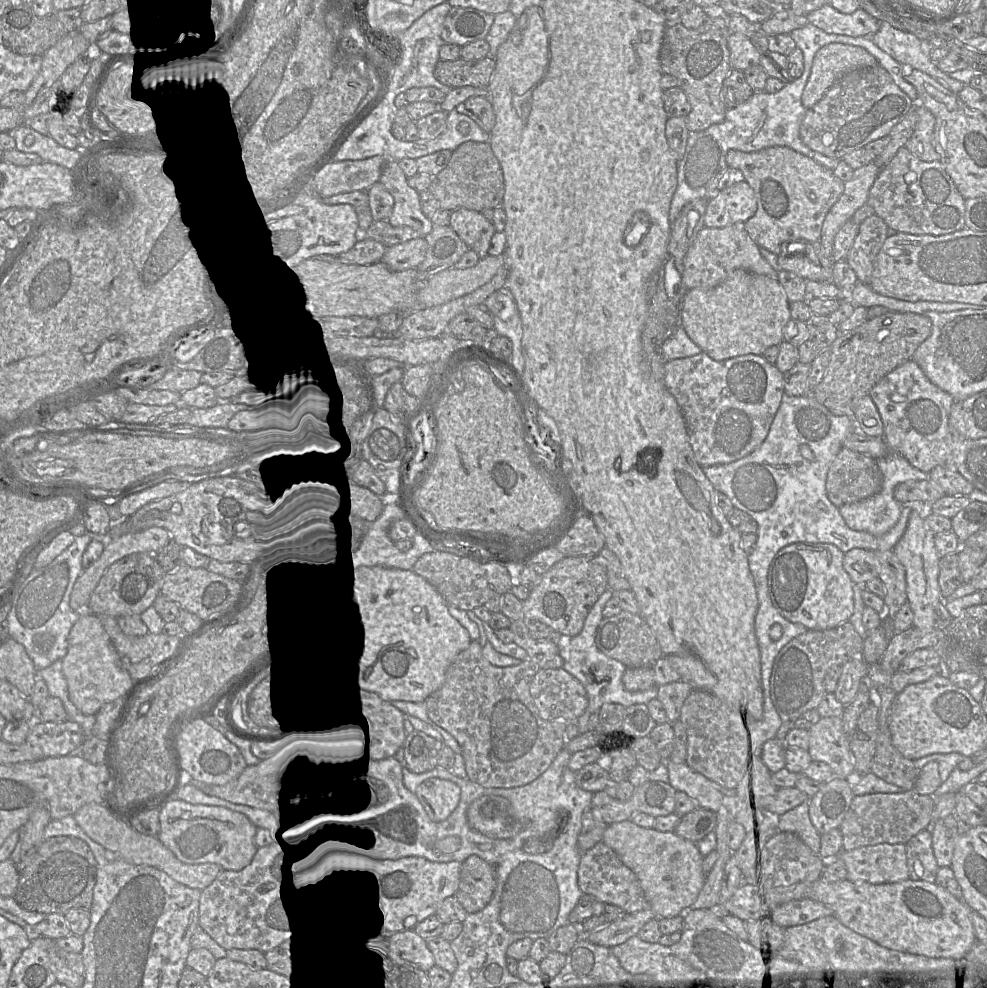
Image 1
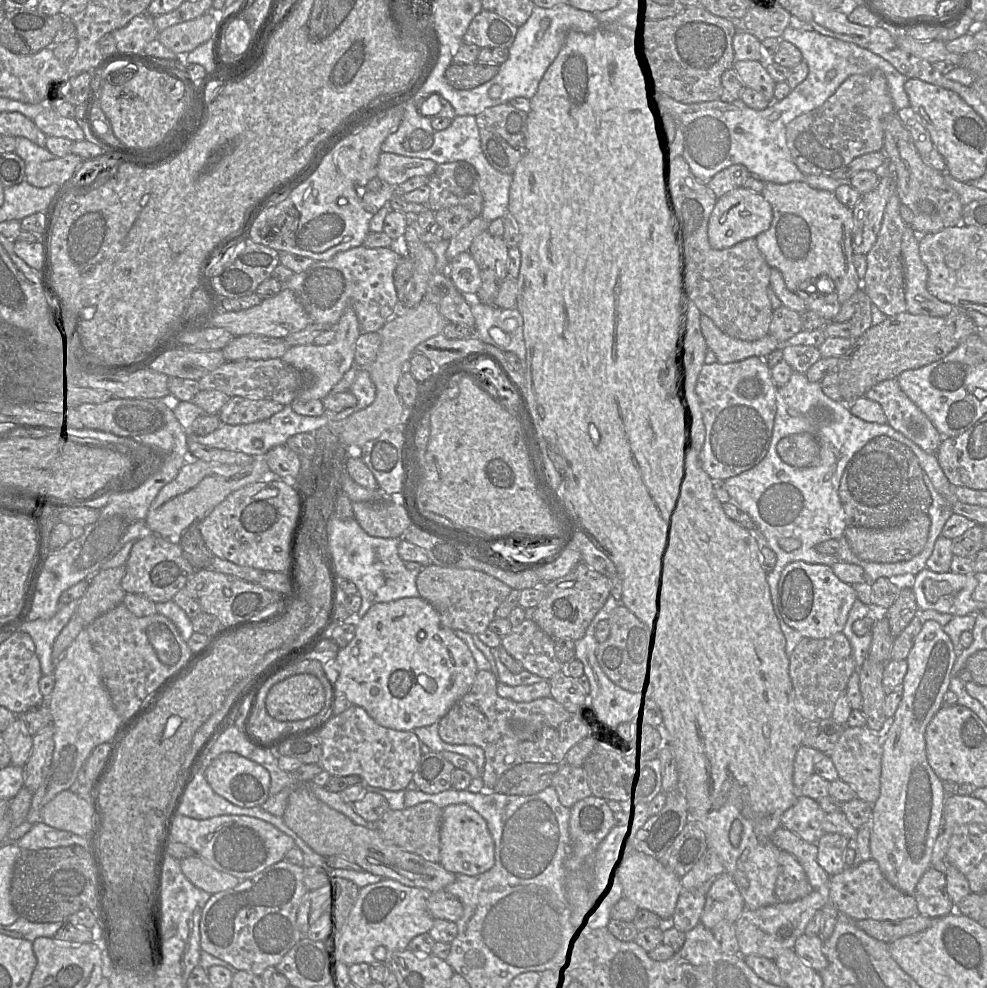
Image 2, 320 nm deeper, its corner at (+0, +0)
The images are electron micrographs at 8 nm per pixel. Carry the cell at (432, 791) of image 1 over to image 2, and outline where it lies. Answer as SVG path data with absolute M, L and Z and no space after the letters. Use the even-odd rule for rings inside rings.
M451 804L442 809L439 863L454 874L475 876L495 863L494 841L485 819L471 806Z

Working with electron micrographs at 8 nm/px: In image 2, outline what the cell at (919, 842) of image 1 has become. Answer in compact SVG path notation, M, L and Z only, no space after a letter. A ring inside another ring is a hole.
M930 866L919 879L914 897L919 914L940 918L955 911L946 890L945 874Z

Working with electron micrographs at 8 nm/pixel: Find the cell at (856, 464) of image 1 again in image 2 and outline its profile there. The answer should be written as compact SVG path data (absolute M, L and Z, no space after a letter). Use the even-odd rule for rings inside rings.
M878 436L870 440L848 463L839 486L839 497L847 527L889 529L927 515L931 494L923 481L917 456L902 443Z

